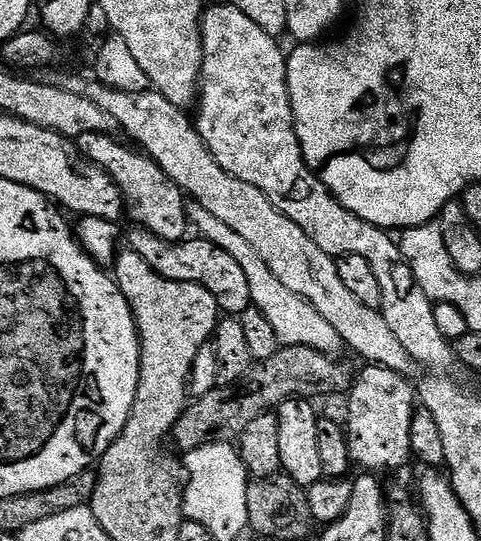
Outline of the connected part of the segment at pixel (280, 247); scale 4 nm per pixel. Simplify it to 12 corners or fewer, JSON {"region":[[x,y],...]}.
{"region":[[91,82],[193,203],[232,226],[370,366],[415,371],[381,311],[256,186],[232,178],[195,121],[153,90]]}

